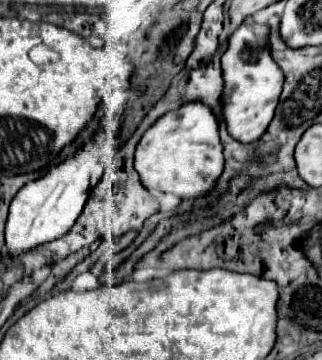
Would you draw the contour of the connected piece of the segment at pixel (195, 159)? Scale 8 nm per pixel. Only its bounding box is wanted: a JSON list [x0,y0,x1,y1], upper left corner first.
[135,101,223,199]

